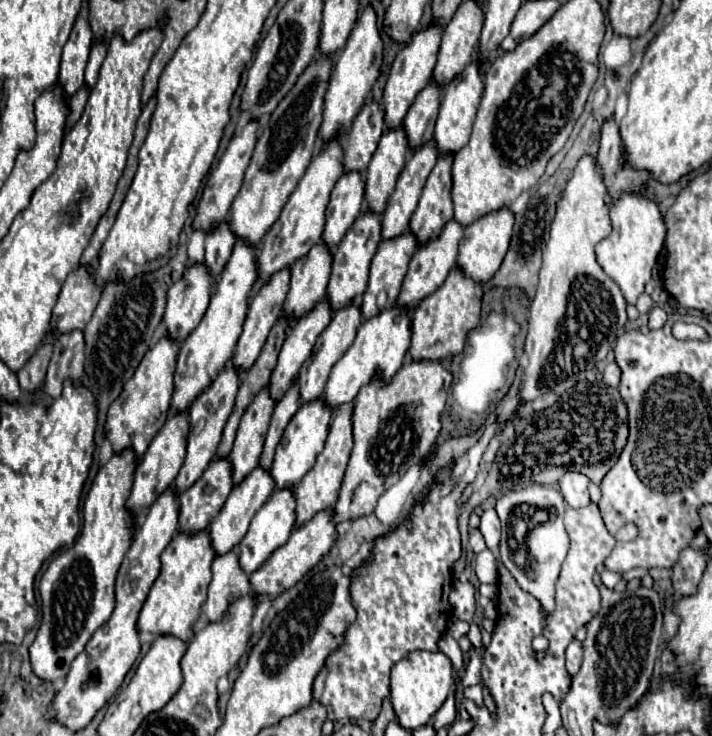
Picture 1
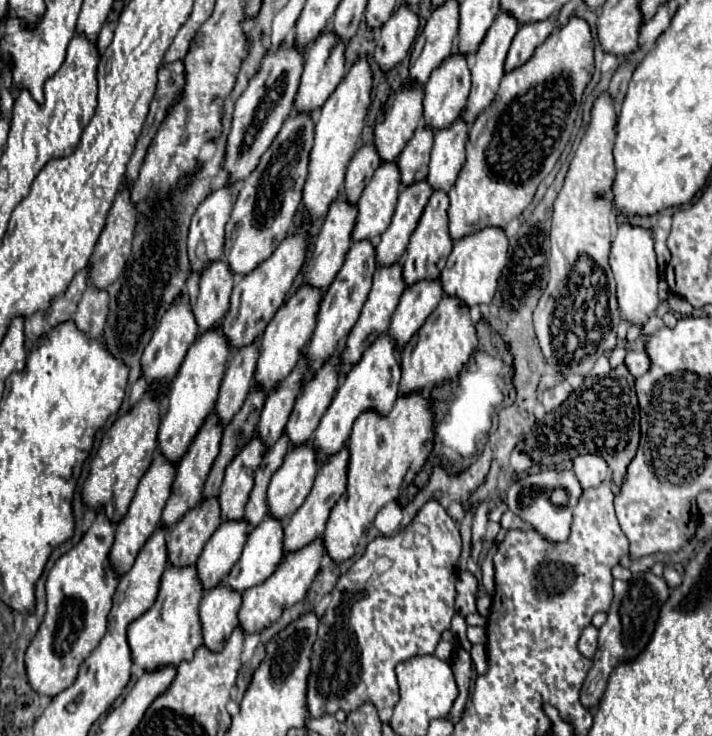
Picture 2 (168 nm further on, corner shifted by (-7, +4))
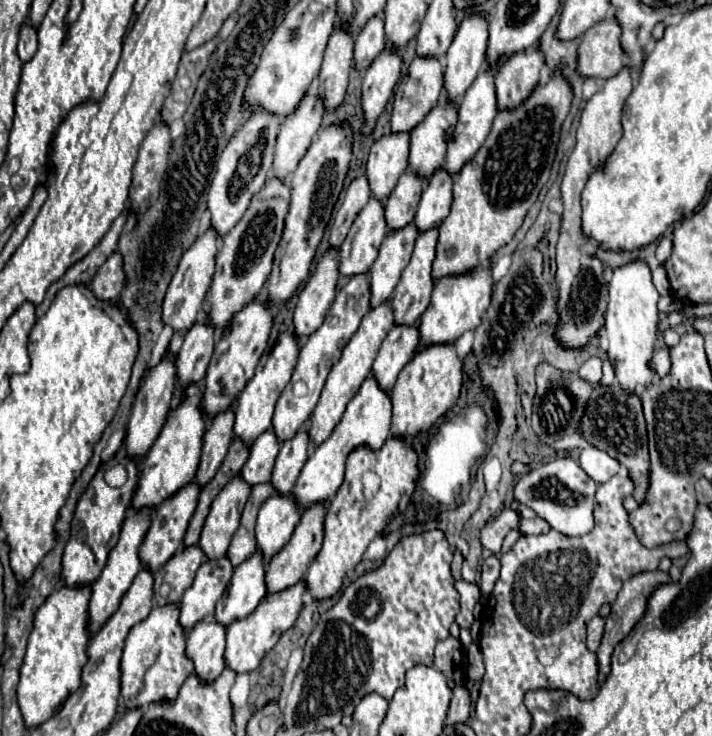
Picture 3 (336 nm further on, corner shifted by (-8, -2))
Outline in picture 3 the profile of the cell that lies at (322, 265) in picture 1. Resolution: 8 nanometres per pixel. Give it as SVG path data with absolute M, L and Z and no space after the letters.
M284 330L276 344L272 346L272 350L268 354L264 354L256 366L254 376L250 378L250 382L246 384L244 392L238 398L238 406L236 406L236 422L234 422L234 434L240 436L244 442L252 444L264 430L270 428L272 424L272 412L276 406L276 400L280 398L280 392L286 388L286 384L292 378L292 372L296 368L296 360L300 354L300 338L294 334L294 330Z

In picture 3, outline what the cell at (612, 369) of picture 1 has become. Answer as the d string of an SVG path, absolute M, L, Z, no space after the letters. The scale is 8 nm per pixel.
M664 346L664 348L660 348L660 350L656 350L654 354L652 354L652 360L650 360L650 364L648 364L660 378L662 376L666 376L668 374L668 370L670 370L670 356L668 356L668 348Z

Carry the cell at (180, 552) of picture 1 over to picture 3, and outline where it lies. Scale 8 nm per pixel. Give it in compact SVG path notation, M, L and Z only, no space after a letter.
M180 604L156 606L144 622L138 622L126 636L122 656L122 700L126 708L142 708L156 700L174 700L184 680L194 672L186 656L186 628L180 624Z

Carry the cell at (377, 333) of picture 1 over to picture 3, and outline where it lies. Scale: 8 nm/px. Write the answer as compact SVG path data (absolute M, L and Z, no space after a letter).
M368 376L362 382L360 390L354 394L354 398L348 402L346 412L340 418L340 422L334 426L330 438L324 440L320 446L316 446L314 454L310 454L308 462L304 464L296 484L292 488L296 502L302 508L306 508L314 502L330 500L344 480L344 462L346 462L348 452L352 452L360 444L368 444L370 448L378 450L386 442L386 438L390 436L390 424L392 424L390 420L392 420L390 394L378 384L378 380L374 376Z

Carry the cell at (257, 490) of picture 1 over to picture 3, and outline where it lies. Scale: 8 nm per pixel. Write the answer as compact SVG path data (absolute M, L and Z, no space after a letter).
M228 556L206 560L196 570L192 586L180 600L180 624L184 624L184 628L192 628L196 622L214 616L216 602L224 594L232 572L234 566Z

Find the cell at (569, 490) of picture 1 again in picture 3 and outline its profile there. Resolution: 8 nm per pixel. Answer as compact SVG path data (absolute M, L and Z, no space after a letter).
M586 446L580 454L580 468L596 482L604 484L608 482L614 474L618 474L620 464L618 460L612 460L606 452L600 452L598 448Z

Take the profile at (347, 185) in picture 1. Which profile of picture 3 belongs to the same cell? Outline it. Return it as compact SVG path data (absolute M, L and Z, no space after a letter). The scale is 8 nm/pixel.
M328 246L320 256L312 276L306 280L304 288L298 294L294 310L294 332L300 338L310 336L324 322L324 316L336 296L338 282L338 252L334 246Z

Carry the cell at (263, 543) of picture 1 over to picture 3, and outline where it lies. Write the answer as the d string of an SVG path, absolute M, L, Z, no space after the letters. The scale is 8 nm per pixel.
M254 550L240 566L234 568L234 576L226 594L216 606L216 620L228 626L238 618L246 618L266 596L266 570L262 550Z

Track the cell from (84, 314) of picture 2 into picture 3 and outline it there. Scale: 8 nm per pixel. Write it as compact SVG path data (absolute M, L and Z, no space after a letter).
M120 254L108 256L108 260L98 268L90 288L98 300L114 302L124 286L124 272L122 272L122 258Z

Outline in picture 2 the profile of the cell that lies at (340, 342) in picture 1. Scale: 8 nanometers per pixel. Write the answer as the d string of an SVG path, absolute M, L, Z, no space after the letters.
M333 356L321 370L311 376L311 380L305 382L303 394L297 396L289 422L285 426L291 446L309 444L339 386L339 368L339 358Z

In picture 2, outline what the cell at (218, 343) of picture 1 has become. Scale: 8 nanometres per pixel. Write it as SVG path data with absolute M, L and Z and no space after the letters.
M207 330L207 334L201 334L199 342L195 342L189 348L175 380L171 382L169 408L159 424L157 434L159 452L167 458L167 462L177 464L183 458L183 454L187 454L187 448L191 446L193 438L205 424L207 416L213 412L227 358L229 358L229 344L219 330Z

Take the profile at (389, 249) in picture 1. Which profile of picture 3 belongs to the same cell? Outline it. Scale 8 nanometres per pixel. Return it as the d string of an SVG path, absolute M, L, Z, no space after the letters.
M390 300L376 306L376 308L370 308L370 312L362 318L360 328L356 330L356 334L350 338L350 342L342 350L342 358L338 360L338 364L332 368L332 372L324 384L324 392L320 394L318 406L312 412L308 432L310 432L310 438L314 444L322 444L332 434L332 428L340 422L340 416L344 414L348 400L352 400L352 396L358 392L364 378L370 374L372 364L376 360L376 354L378 354L378 348L392 326L394 326L394 316L392 316L392 302Z

